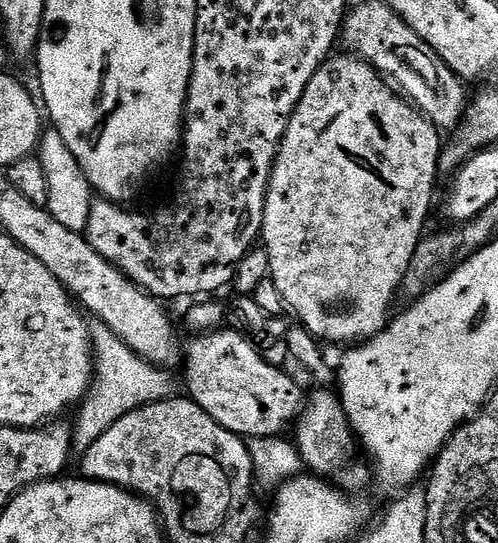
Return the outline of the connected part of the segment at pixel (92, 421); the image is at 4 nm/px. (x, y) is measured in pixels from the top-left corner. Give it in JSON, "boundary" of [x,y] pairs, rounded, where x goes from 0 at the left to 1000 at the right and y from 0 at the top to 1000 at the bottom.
{"boundary":[[[207,600],[195,602],[193,611],[183,613],[189,635],[189,713],[165,738],[169,751],[169,768],[153,781],[149,788],[149,810],[161,816],[161,821],[175,821],[185,816],[193,805],[213,799],[213,792],[229,777],[245,772],[255,759],[265,759],[277,750],[277,737],[265,729],[255,729],[249,722],[233,722],[233,715],[249,715],[267,700],[277,716],[293,716],[295,735],[305,740],[329,740],[347,727],[345,700],[335,683],[323,681],[287,663],[275,648],[255,641],[245,628],[237,624],[219,604]]]}

